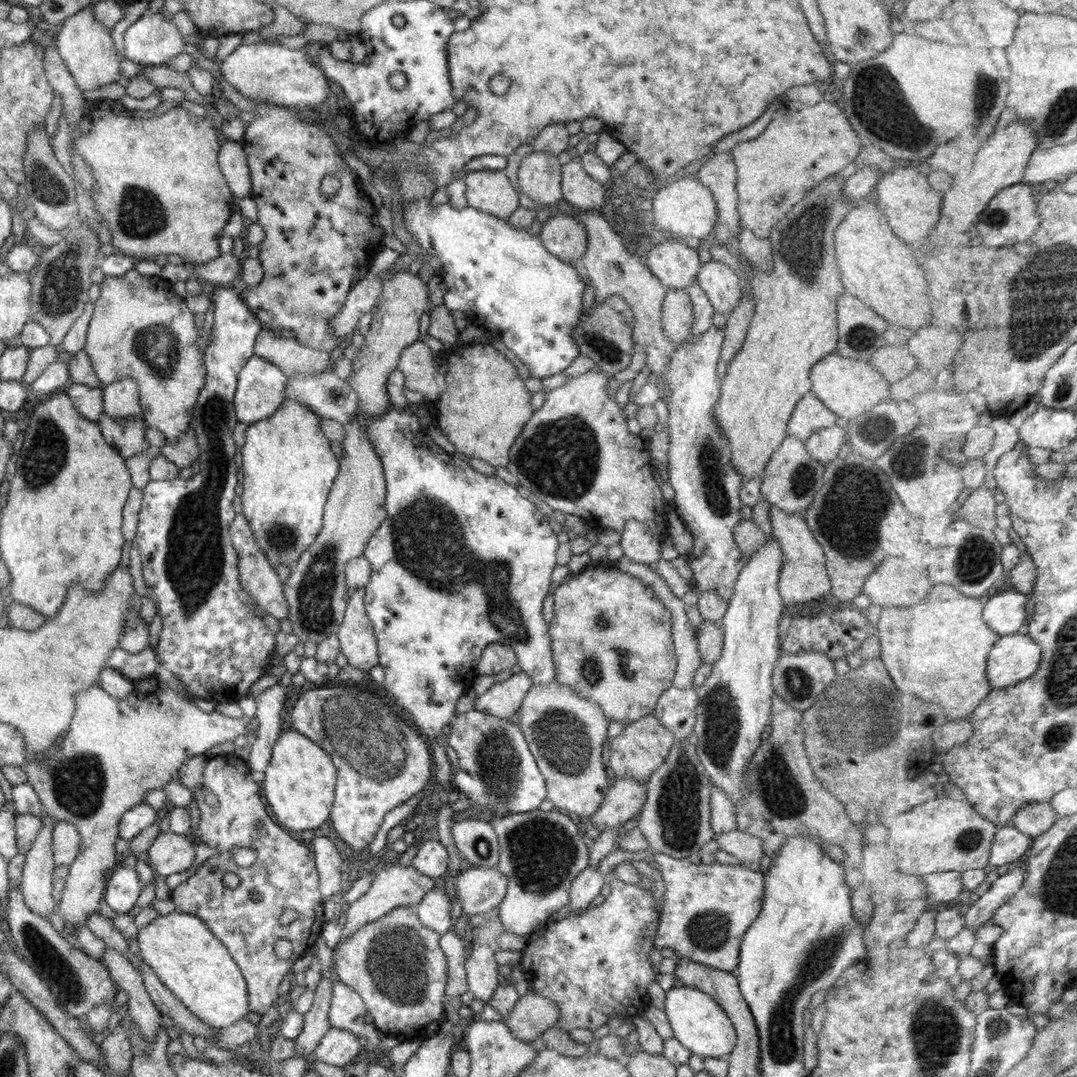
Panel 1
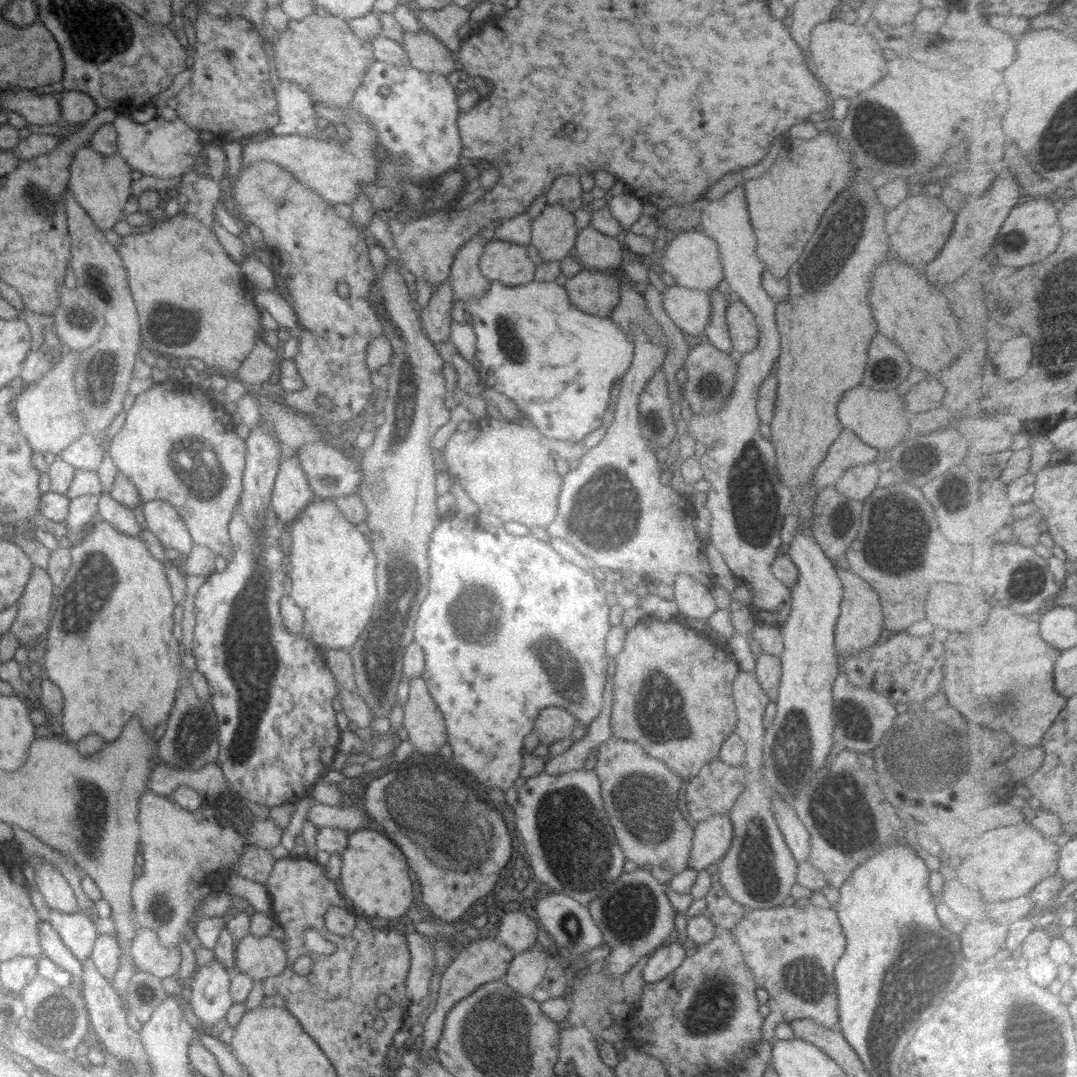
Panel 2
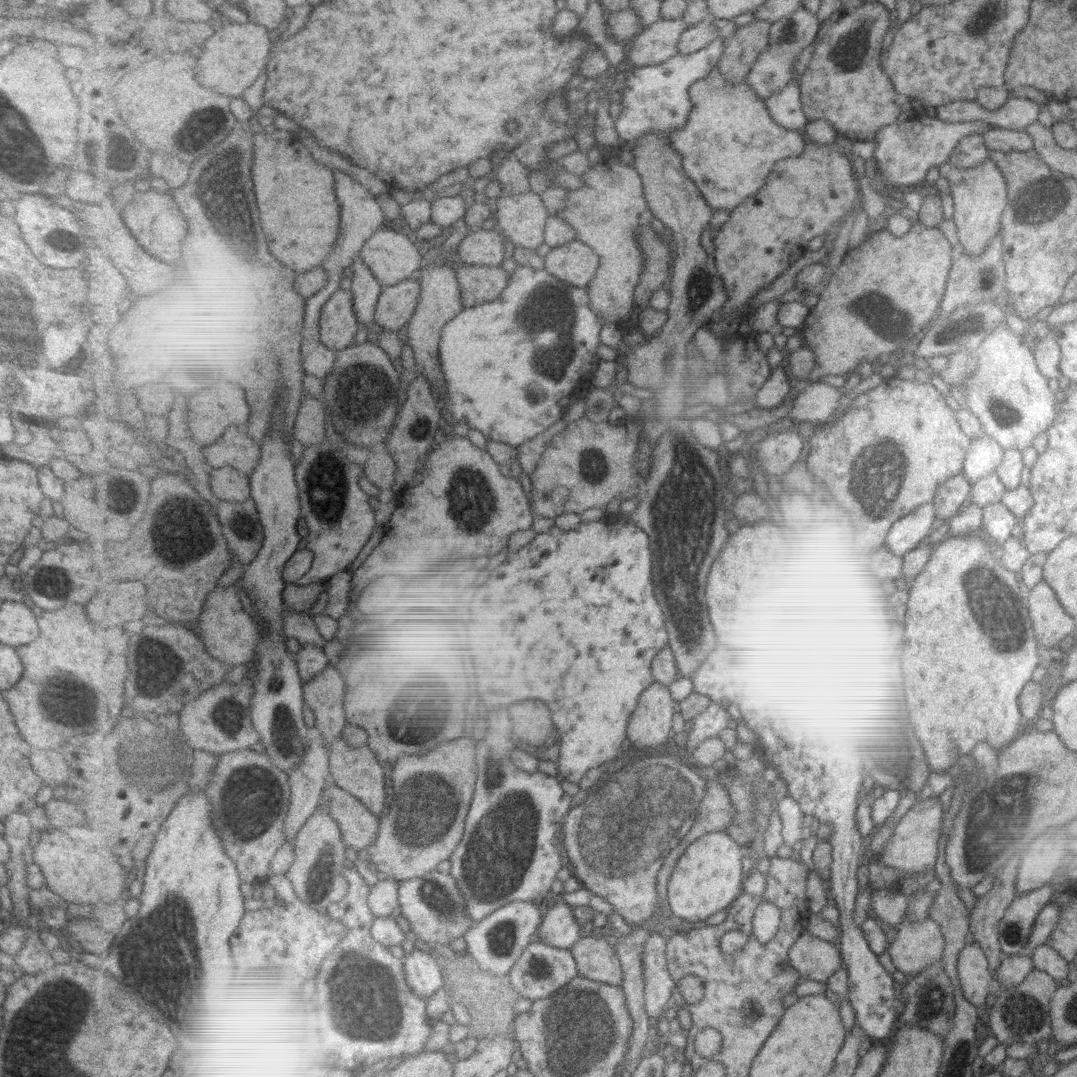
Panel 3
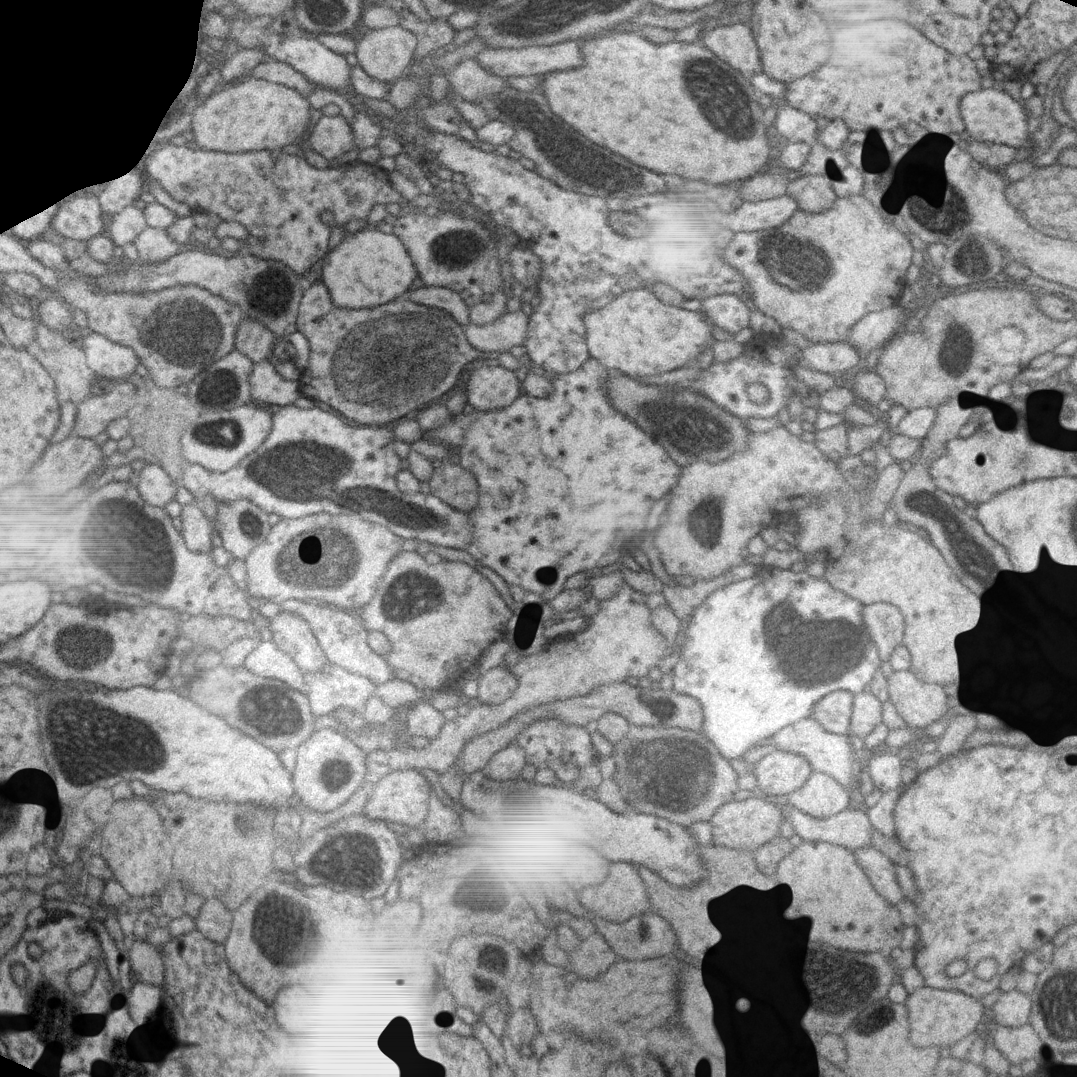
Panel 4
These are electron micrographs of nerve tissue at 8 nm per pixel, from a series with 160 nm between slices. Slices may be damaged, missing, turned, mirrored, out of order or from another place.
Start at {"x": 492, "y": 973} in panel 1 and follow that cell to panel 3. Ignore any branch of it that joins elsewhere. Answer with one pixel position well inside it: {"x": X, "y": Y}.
{"x": 491, "y": 1055}

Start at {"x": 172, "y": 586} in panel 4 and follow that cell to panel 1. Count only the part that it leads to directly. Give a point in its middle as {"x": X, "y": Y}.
{"x": 596, "y": 964}

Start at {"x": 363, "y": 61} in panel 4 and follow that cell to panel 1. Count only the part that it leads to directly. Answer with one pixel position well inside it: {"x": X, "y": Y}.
{"x": 66, "y": 839}

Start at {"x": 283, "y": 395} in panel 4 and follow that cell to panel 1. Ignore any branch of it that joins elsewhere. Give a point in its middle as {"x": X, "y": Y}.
{"x": 432, "y": 860}

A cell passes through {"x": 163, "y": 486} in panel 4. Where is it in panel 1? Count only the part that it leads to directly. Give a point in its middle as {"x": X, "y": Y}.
{"x": 587, "y": 886}

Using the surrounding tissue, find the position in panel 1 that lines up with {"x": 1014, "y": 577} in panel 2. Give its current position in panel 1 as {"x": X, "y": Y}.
{"x": 961, "y": 555}

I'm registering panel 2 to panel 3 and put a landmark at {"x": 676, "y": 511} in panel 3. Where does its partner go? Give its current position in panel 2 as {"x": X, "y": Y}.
{"x": 400, "y": 511}

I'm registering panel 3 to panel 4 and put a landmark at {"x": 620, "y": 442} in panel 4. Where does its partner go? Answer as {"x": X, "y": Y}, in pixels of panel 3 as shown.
{"x": 644, "y": 577}

